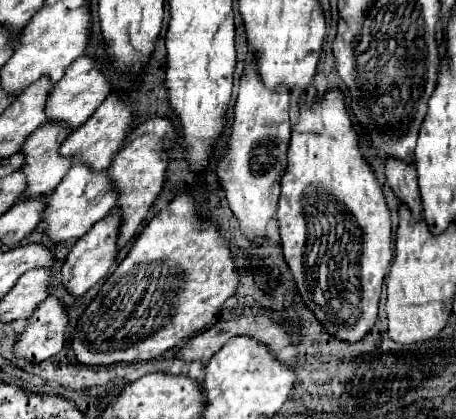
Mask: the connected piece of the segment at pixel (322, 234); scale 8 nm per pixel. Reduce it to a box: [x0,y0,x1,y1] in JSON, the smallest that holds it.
[277,90,393,344]

